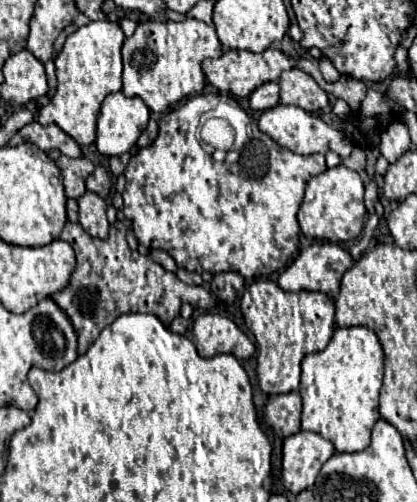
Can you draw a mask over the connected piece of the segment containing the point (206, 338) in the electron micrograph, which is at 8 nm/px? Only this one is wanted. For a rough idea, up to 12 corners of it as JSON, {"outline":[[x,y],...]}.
{"outline":[[199,315],[191,337],[201,357],[249,359],[255,345],[225,315]]}

